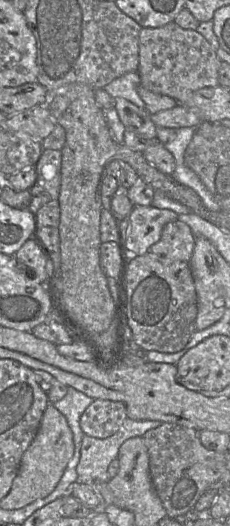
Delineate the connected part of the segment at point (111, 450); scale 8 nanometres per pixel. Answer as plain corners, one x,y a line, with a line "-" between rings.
126,418
116,433
108,438
98,439
84,435
80,459
76,467
77,482
86,484
99,481
108,483
109,464
118,457
121,445
133,437
142,437
148,430
162,424
155,420
132,420

